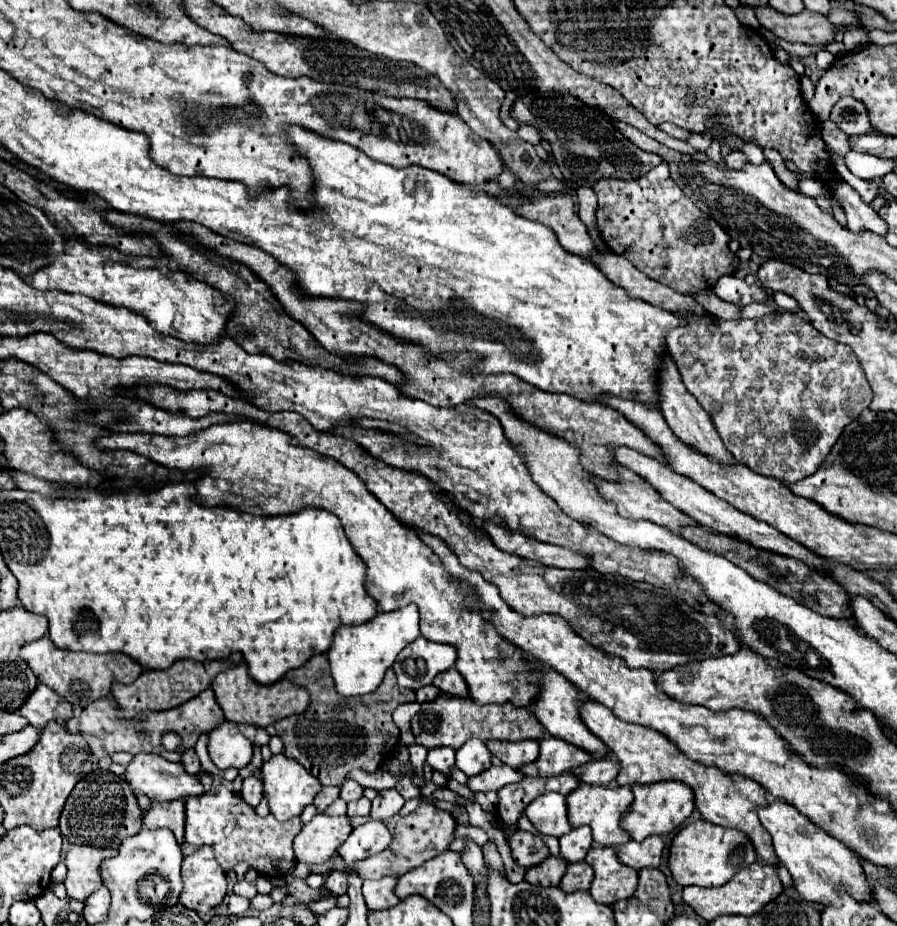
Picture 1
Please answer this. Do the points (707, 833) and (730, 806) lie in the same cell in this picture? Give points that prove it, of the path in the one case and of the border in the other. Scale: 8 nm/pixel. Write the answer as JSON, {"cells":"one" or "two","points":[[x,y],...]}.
{"cells":"two","points":[[702,819],[716,825],[739,829],[746,833],[752,845],[754,845],[754,849],[756,849],[758,859]]}

